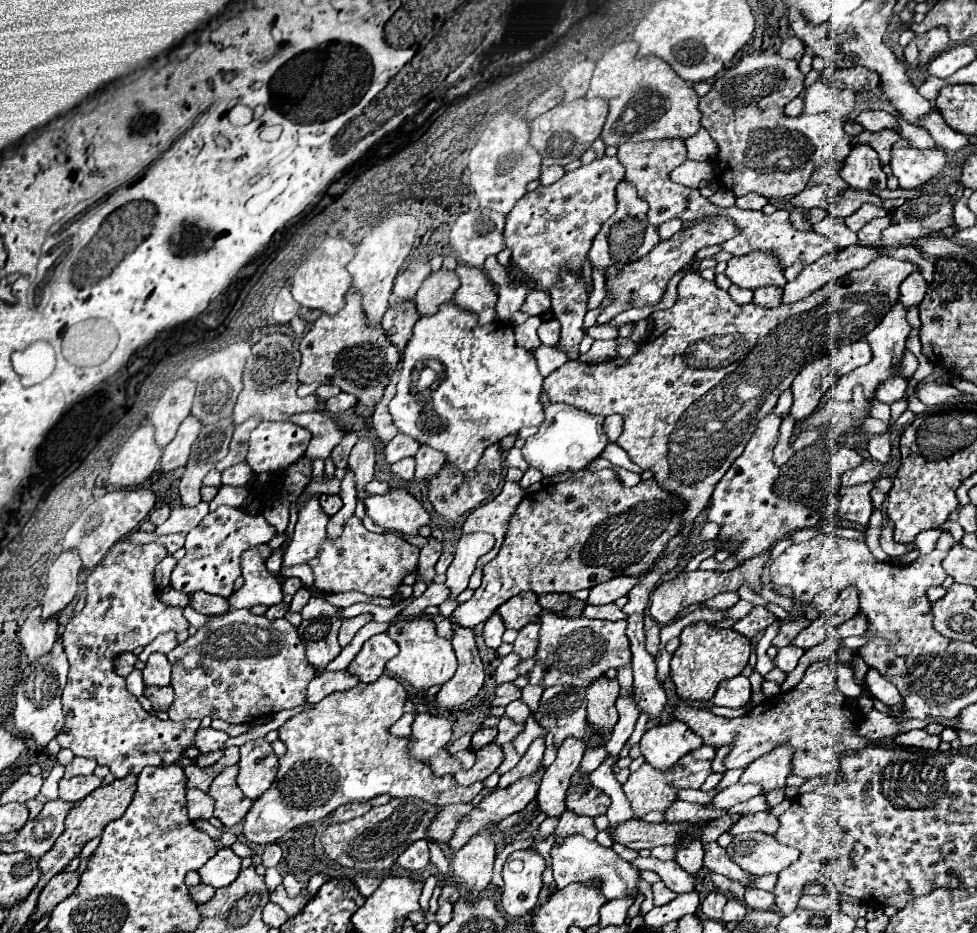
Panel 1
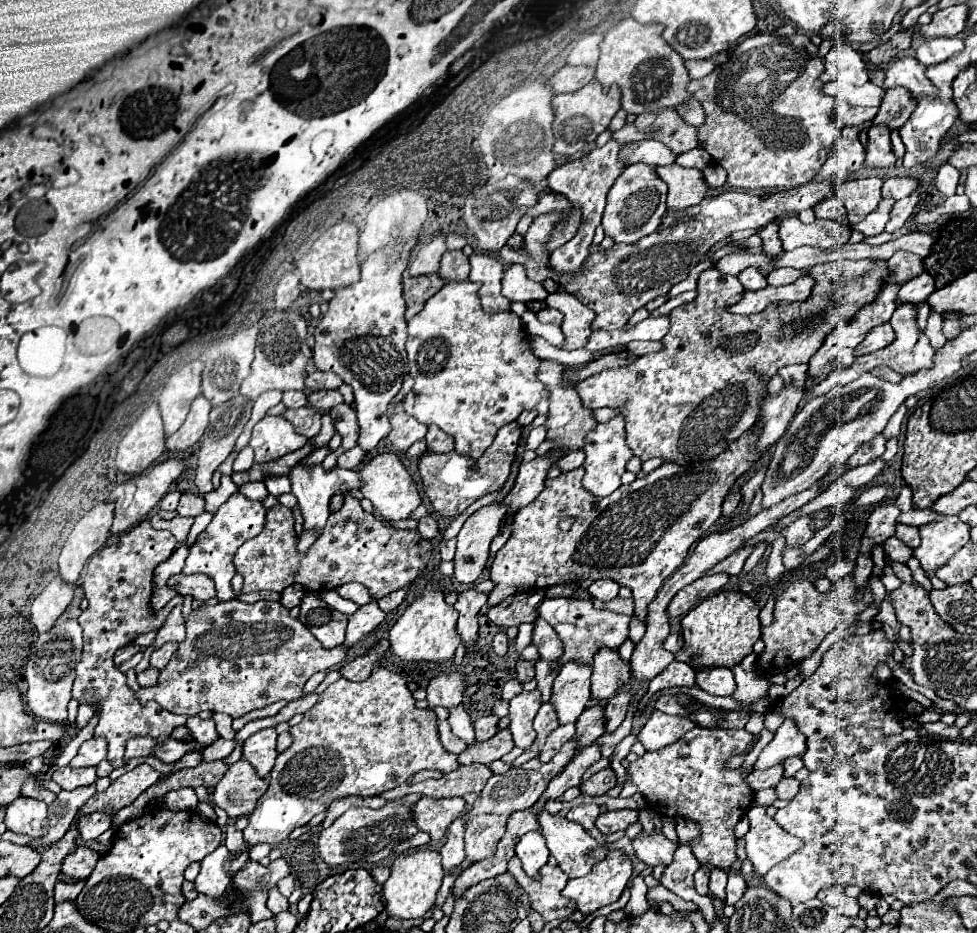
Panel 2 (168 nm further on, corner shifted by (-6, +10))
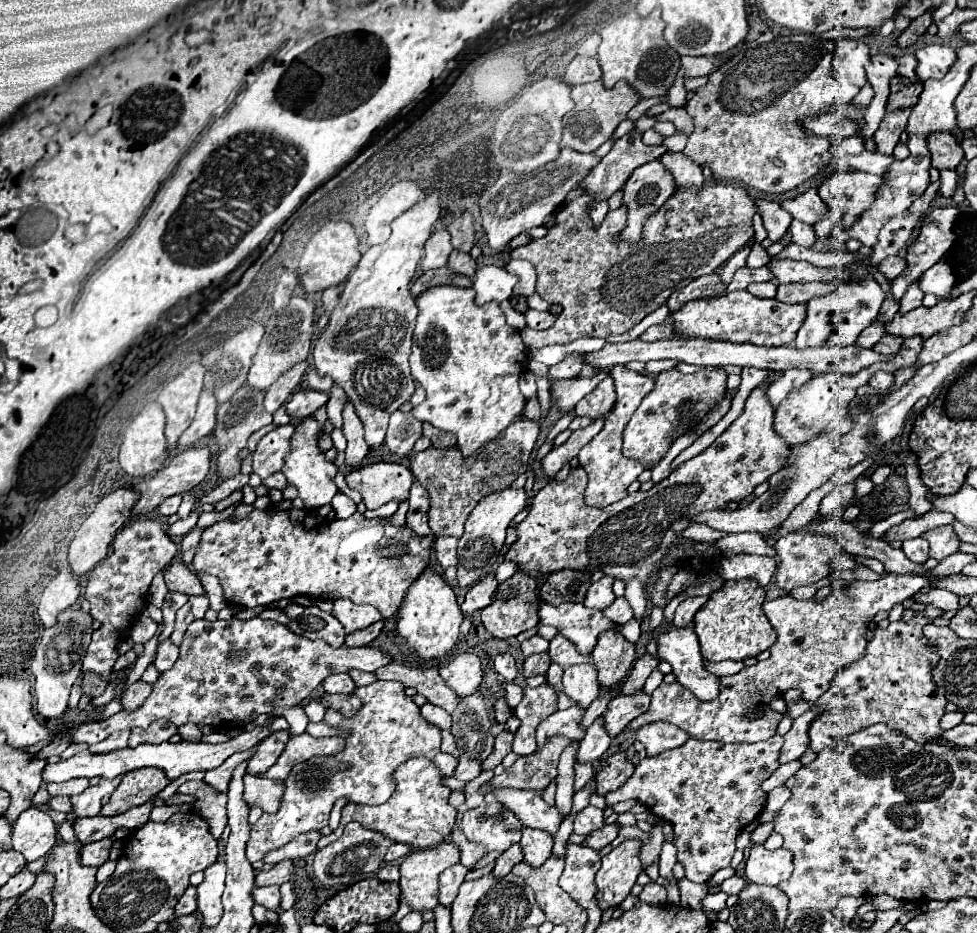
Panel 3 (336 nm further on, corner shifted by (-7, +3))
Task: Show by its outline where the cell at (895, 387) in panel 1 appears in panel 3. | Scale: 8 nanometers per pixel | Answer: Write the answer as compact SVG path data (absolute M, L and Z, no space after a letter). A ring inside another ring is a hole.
M876 371L876 373L872 375L872 379L868 381L868 385L874 387L874 389L878 389L878 391L888 391L888 389L890 389L890 383L894 383L892 379L894 379L894 377L892 377L890 373L886 373L886 371Z

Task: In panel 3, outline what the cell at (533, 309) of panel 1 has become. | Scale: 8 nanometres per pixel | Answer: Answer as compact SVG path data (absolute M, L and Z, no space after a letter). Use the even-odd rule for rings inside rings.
M512 259L506 269L510 273L516 273L520 277L518 285L514 287L514 295L522 295L522 297L530 297L536 289L536 271L534 271L534 265L530 265L528 261L516 261Z

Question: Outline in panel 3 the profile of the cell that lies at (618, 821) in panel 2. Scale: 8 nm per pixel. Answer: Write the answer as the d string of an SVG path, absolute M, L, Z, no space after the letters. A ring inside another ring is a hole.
M616 823L614 825L604 825L602 829L596 829L594 833L586 835L584 845L590 847L590 849L594 849L594 851L600 851L602 847L610 845L616 839L616 835L618 835L618 825Z

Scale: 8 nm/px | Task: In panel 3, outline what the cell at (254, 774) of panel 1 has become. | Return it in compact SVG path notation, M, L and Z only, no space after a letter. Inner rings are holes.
M274 731L266 741L262 741L262 745L258 747L258 751L252 755L248 763L248 773L260 775L266 769L270 769L276 763L276 759L280 757L280 753L284 751L288 739L290 739L288 731Z

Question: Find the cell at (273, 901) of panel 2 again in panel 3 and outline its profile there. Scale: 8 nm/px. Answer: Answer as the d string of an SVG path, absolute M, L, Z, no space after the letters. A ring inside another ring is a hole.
M254 885L254 889L252 889L252 899L254 899L256 903L264 905L264 907L270 909L270 911L274 911L276 907L280 907L280 891L278 891L276 885L274 885L274 887L258 887L258 885Z

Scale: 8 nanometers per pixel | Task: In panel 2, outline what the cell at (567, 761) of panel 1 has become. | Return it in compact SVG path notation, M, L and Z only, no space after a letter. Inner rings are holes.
M595 704L595 706L589 706L589 708L579 716L573 742L577 742L581 748L585 748L587 744L593 744L603 732L605 732L603 704Z

